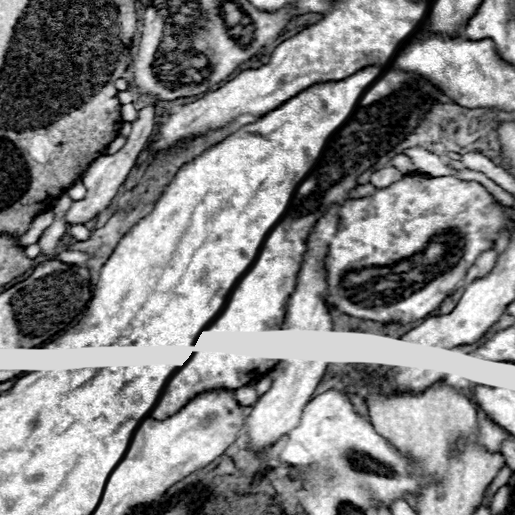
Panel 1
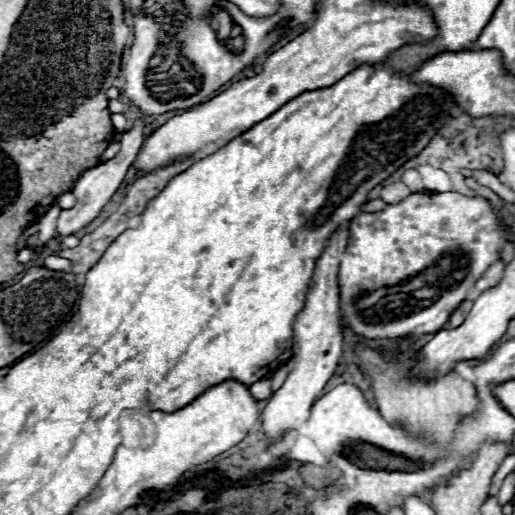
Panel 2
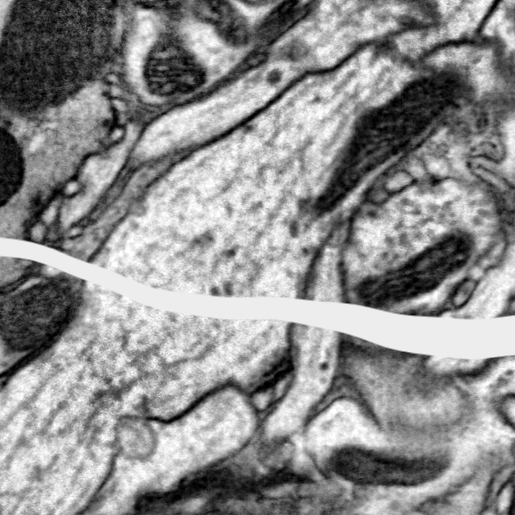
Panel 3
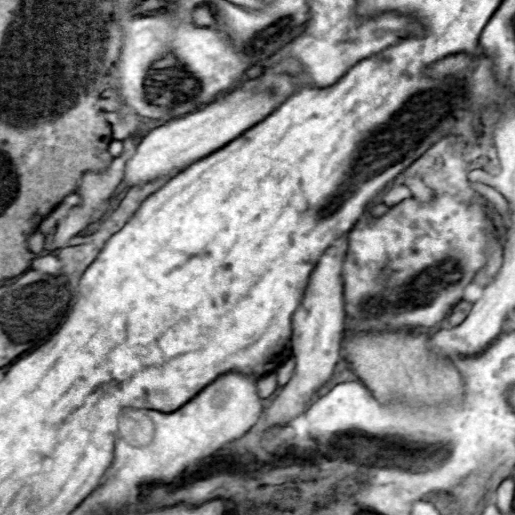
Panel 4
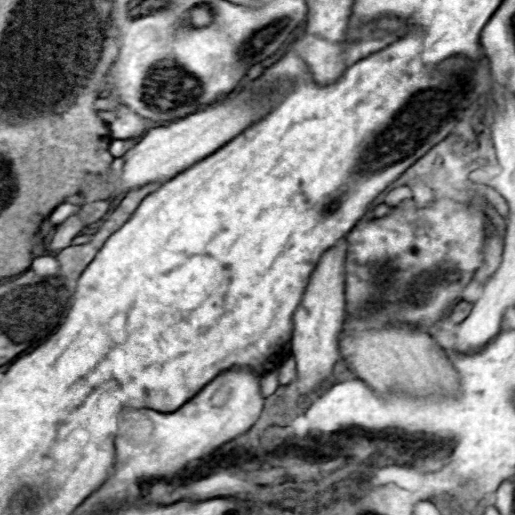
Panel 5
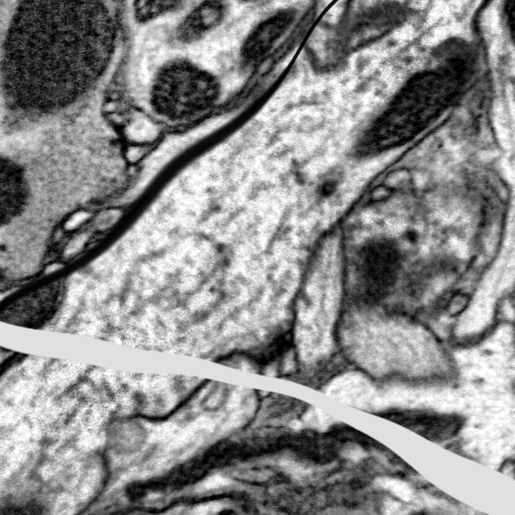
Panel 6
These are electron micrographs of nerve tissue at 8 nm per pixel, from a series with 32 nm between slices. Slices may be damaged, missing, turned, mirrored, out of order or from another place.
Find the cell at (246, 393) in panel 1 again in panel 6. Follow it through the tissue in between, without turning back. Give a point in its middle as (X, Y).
(271, 368)

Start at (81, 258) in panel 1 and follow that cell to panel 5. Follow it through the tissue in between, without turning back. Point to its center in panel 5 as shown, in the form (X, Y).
(43, 266)

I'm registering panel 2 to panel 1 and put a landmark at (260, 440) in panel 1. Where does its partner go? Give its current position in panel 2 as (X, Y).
(272, 436)

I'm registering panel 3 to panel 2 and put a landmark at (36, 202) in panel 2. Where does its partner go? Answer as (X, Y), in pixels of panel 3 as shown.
(38, 189)

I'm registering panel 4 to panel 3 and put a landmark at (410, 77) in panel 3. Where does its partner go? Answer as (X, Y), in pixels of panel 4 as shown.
(408, 90)

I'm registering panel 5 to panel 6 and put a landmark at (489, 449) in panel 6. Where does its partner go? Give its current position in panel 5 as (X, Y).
(486, 470)

